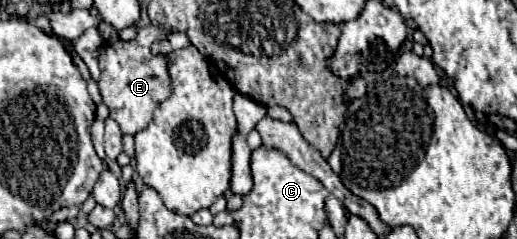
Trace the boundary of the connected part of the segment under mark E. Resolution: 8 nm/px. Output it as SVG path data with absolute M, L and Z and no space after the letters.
M149 25L149 27L141 27L137 37L129 43L125 41L105 43L99 49L99 69L101 69L101 77L97 81L99 93L103 97L103 103L109 107L109 117L115 119L121 131L127 135L135 135L137 131L143 131L149 125L157 103L167 99L171 93L171 79L167 71L169 59L167 55L151 53L151 43L167 35L169 33L165 29Z

